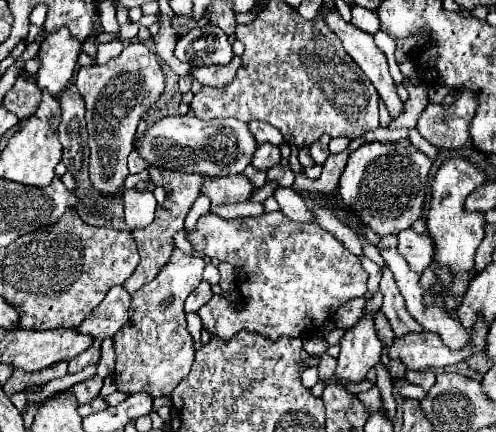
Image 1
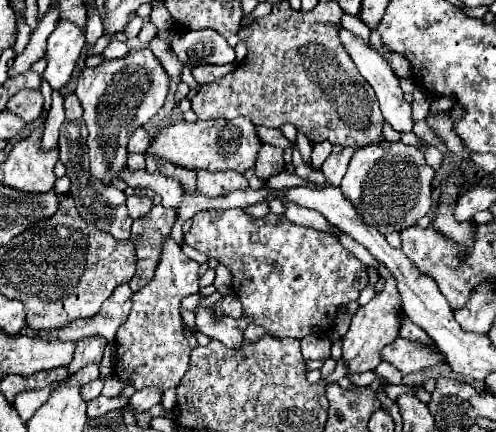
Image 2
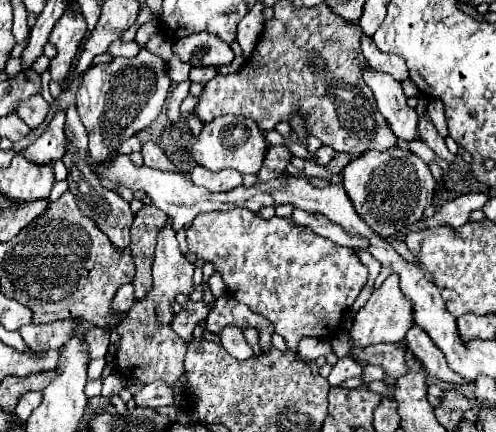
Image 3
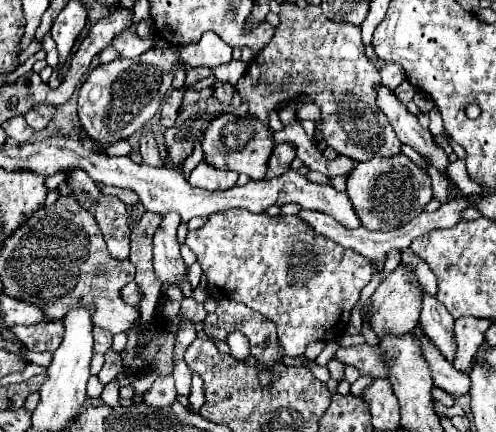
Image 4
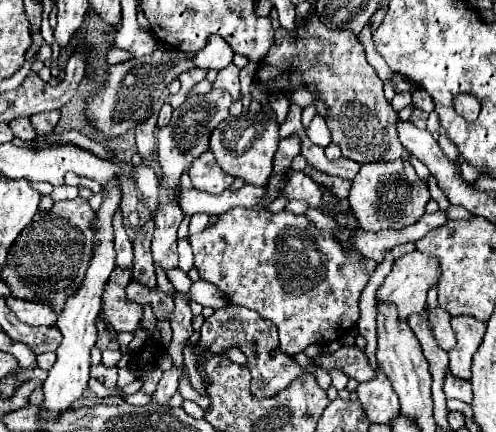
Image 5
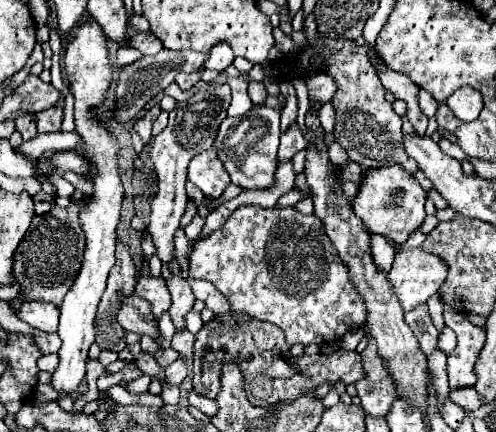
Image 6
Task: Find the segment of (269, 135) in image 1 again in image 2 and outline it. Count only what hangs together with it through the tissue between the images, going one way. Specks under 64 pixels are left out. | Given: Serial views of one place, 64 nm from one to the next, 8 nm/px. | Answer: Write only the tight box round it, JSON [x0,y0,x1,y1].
[258,128,296,148]

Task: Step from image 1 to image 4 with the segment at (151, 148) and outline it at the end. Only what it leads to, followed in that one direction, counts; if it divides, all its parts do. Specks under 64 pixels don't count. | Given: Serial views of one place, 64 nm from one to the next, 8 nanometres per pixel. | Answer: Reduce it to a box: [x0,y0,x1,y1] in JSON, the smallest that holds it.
[202,114,276,180]

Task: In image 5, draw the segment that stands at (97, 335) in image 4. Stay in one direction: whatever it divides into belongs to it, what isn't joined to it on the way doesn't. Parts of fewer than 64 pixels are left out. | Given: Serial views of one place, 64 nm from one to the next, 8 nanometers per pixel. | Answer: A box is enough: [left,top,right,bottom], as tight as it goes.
[96,314,120,350]

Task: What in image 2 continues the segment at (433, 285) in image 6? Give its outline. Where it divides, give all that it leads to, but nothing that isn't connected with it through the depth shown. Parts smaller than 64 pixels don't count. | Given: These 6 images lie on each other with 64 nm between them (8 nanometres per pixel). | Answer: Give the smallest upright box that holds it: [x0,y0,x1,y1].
[342,262,404,374]

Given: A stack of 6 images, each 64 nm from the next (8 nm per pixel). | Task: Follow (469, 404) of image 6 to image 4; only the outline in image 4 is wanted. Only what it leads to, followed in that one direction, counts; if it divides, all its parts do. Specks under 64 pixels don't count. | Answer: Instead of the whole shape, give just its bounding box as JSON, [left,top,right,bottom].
[414,328,470,396]

